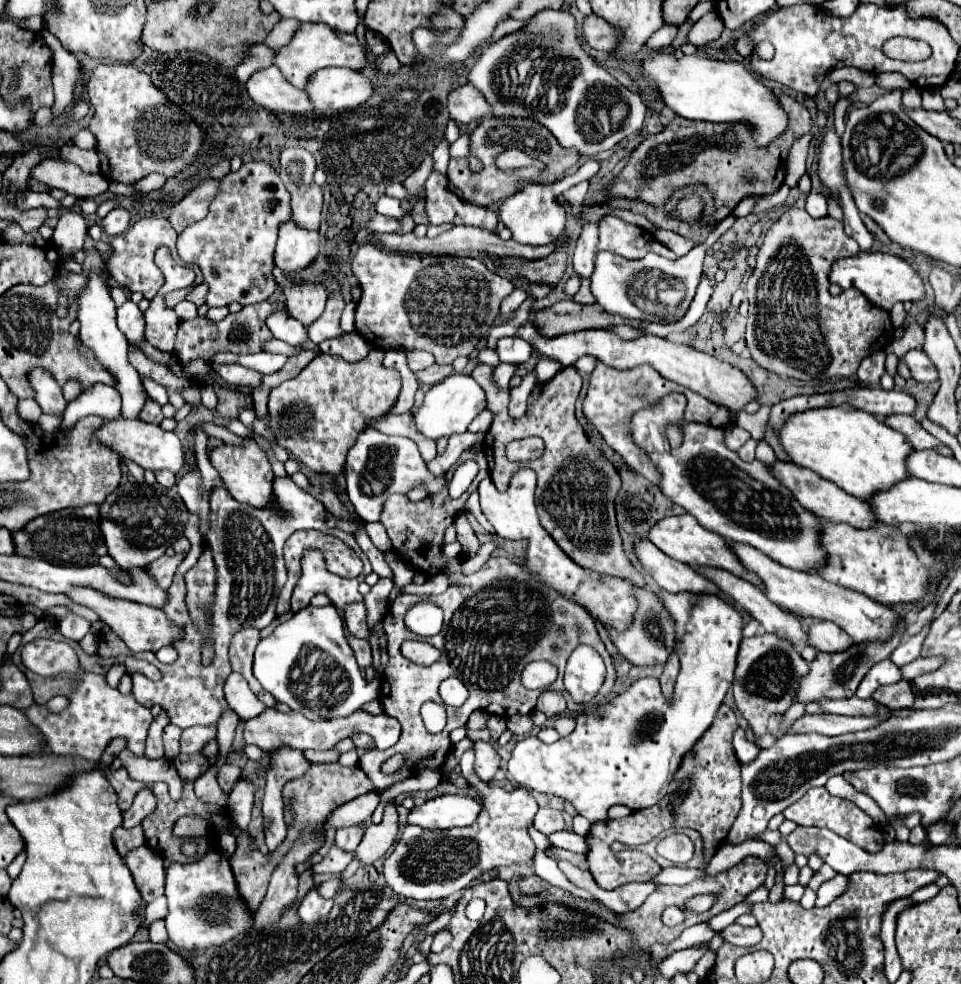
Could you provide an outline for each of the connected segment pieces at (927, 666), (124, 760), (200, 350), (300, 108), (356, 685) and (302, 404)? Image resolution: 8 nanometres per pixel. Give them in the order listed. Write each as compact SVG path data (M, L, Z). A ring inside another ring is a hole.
M919 657L919 659L915 659L915 661L907 663L907 665L903 665L903 667L901 667L901 673L903 673L903 677L905 677L907 681L913 681L915 677L919 677L919 675L923 675L923 673L927 673L927 671L937 669L941 663L943 663L943 661L937 659L937 657L931 657L931 659Z
M123 749L119 753L119 761L121 767L127 769L129 777L135 781L143 781L143 783L155 783L155 781L165 781L169 785L171 797L175 801L181 799L183 795L183 779L177 775L175 765L169 759L147 759L147 757L135 757L133 753L129 753L129 749Z
M271 299L255 303L255 305L245 305L239 313L229 313L221 321L209 321L207 317L195 317L191 321L183 321L177 331L177 341L175 341L175 355L181 365L187 365L193 359L203 359L205 363L211 363L211 357L215 353L231 351L231 353L259 353L263 349L263 343L271 337L271 331L267 329L267 317L275 313L275 309L285 309L285 303L275 303Z
M273 65L255 71L245 83L245 89L259 107L265 107L269 111L295 113L295 115L313 111L305 91L293 87Z
M333 605L305 607L279 623L255 649L253 673L261 687L279 703L303 713L311 721L349 717L379 697L379 685L367 683L347 643L345 625Z
M373 349L363 361L347 363L341 357L321 353L297 377L273 387L269 393L269 415L275 443L283 449L289 449L293 457L313 473L339 477L343 473L347 453L355 445L359 433L367 429L373 419L387 415L399 397L401 377L395 369L387 369L383 365L383 357L383 351Z

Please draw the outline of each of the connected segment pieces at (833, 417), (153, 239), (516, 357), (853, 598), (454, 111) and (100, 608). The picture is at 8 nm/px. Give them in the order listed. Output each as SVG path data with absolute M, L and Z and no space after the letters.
M851 405L793 413L777 429L777 437L783 451L795 465L815 471L819 477L833 481L845 493L859 499L881 489L889 489L893 483L909 477L905 469L905 457L913 449L909 441L901 433L889 429L875 415Z
M143 217L143 219L135 221L125 233L121 233L119 237L115 237L111 241L111 245L113 245L113 257L109 259L111 277L119 283L119 287L129 289L129 291L141 291L145 295L145 299L151 301L157 295L159 287L163 285L163 273L159 271L159 267L153 261L155 249L159 245L175 247L175 241L177 241L177 233L167 219Z
M513 335L513 337L503 337L497 343L497 355L503 363L511 363L511 365L521 365L527 363L533 355L533 347L531 343L527 343L525 339Z
M737 543L731 547L733 547L737 559L741 561L741 565L747 567L751 573L755 573L761 579L763 593L775 605L779 605L787 611L793 611L795 615L801 615L801 617L833 621L845 633L849 633L849 637L853 641L859 641L859 643L863 643L863 641L887 641L893 635L897 613L893 613L887 605L881 605L881 603L877 603L877 601L869 599L867 595L857 593L853 589L823 581L817 575L779 565L777 561L773 561L765 553L759 553L759 549L755 549L751 545Z
M469 83L453 89L447 101L449 101L449 117L457 123L471 123L491 115L491 107L487 105L485 97Z
M71 589L71 593L65 593L67 599L71 599L75 605L83 605L93 609L99 619L109 625L113 629L115 635L119 635L125 645L131 651L157 651L163 645L173 645L173 641L177 641L181 637L181 633L171 625L171 621L165 617L165 613L161 609L151 609L149 605L139 605L133 601L117 601L117 597L103 597L103 593L95 593L95 589Z

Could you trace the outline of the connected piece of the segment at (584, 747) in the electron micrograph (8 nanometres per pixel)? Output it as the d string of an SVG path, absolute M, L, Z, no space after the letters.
M659 589L657 597L661 605L667 609L667 613L671 615L671 619L675 621L675 653L679 653L681 671L675 685L673 703L669 705L661 691L641 691L641 689L659 689L659 679L653 677L639 679L625 693L621 693L623 697L617 695L613 701L605 705L599 705L587 713L579 713L577 725L571 735L561 737L551 745L539 741L535 735L521 739L515 745L513 755L507 763L513 781L539 793L563 797L577 809L579 815L587 817L591 823L607 819L607 809L617 803L629 809L645 809L655 805L667 793L667 785L671 783L675 771L679 769L683 755L689 749L693 749L697 739L713 723L717 709L723 703L723 697L733 683L739 643L743 639L741 631L745 627L743 613L731 609L731 605L727 605L721 597L707 597L705 593L703 597L695 597L695 593L667 593Z

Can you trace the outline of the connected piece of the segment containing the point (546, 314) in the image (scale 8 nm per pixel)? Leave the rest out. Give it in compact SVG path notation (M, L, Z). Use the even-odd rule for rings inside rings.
M571 299L559 301L551 309L537 311L535 323L549 337L555 337L559 333L569 333L569 331L603 329L603 327L613 327L613 325L629 325L635 329L641 327L641 321L631 321L619 315L611 315L605 309L601 309L597 303L581 305Z

